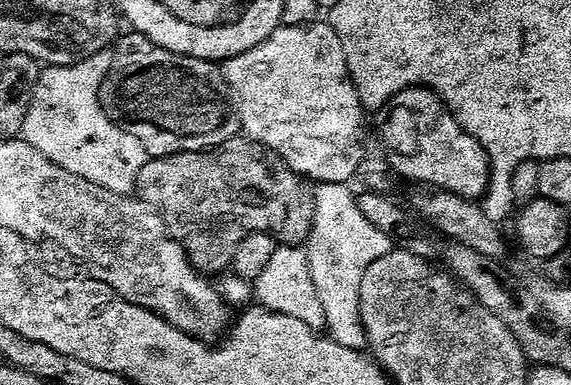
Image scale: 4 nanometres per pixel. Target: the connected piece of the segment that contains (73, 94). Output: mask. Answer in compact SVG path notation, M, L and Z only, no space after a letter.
M106 51L70 66L45 67L40 73L36 88L32 91L32 101L28 104L22 139L34 146L38 154L50 158L54 166L62 166L62 170L70 170L70 174L78 174L86 178L86 182L94 182L94 186L102 186L114 194L132 196L136 191L138 174L142 166L148 164L150 157L146 146L142 146L142 142L138 142L134 134L126 134L126 130L119 128L100 104L100 87L104 85L106 74L110 74L111 65L112 52Z

